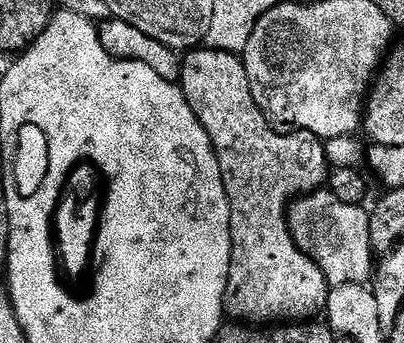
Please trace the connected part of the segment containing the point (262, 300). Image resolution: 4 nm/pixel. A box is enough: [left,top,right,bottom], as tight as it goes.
[180,46,331,326]

